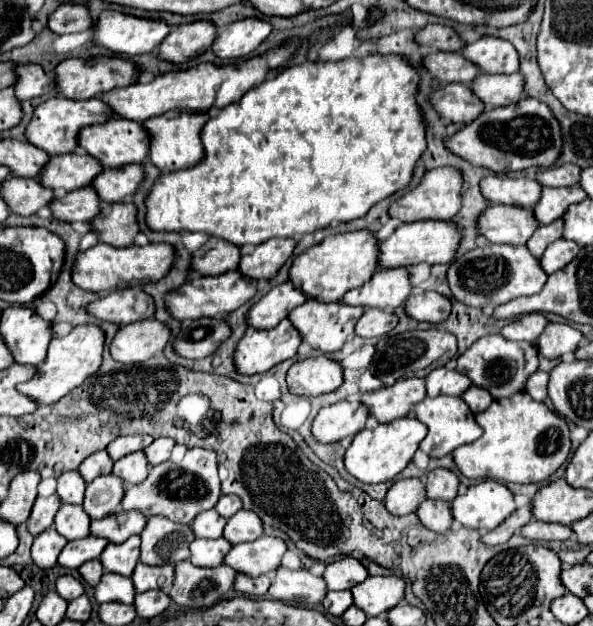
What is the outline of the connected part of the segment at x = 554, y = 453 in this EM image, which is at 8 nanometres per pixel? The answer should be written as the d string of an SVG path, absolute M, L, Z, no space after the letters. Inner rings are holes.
M526 391L506 399L496 399L486 411L476 415L484 429L482 437L452 453L458 469L470 479L496 479L502 483L542 483L566 463L572 441L568 423L552 413L544 403L528 397Z

